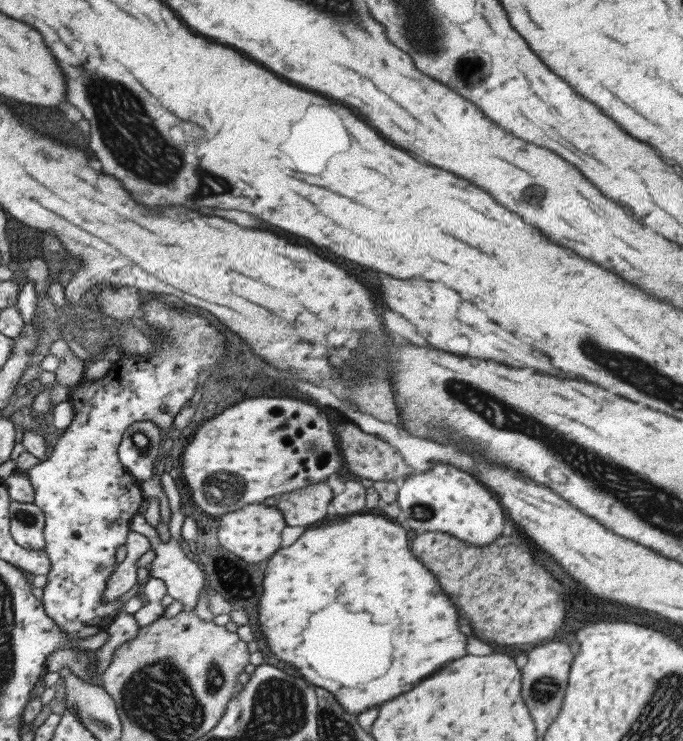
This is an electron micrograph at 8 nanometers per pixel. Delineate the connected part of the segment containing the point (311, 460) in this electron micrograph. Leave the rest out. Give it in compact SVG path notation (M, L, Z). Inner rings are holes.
M251 398L251 400L243 400L239 404L233 404L233 406L225 408L221 414L213 416L211 420L203 422L203 426L199 427L197 432L193 434L193 438L189 440L185 450L183 450L181 474L183 474L183 480L185 480L187 488L189 488L189 492L191 492L191 500L207 514L221 516L227 512L233 512L235 509L243 507L243 505L262 502L265 498L269 498L269 496L279 496L280 494L306 487L307 485L326 481L329 474L337 473L343 461L338 443L333 438L333 435L335 434L331 432L326 414L321 412L315 404L307 400L305 402L289 400L289 398Z

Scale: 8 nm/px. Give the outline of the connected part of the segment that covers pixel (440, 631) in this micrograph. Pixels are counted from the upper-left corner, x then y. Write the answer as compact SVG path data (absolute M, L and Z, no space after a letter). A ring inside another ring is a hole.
M361 514L361 516L355 516L355 518L345 516L345 518L333 520L333 524L323 524L323 526L313 528L313 530L303 532L291 546L277 550L267 560L262 586L263 592L259 598L257 620L261 633L265 634L265 638L267 638L266 644L269 651L276 656L276 659L281 660L281 665L282 662L291 665L307 682L331 692L345 712L359 714L367 708L379 706L379 704L383 704L383 702L387 702L387 700L391 700L391 698L395 698L395 696L413 688L413 686L405 686L405 684L417 684L423 678L431 676L441 666L445 666L445 662L451 662L451 660L465 656L467 638L461 632L459 614L457 614L453 602L443 594L443 590L439 588L439 584L431 576L431 572L419 560L415 560L411 556L407 532L401 526L389 522L381 516L371 516L371 514Z

